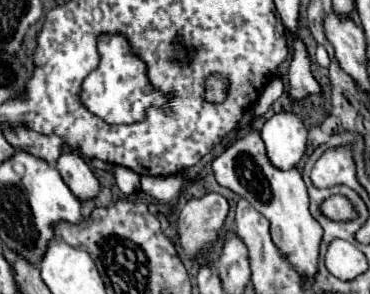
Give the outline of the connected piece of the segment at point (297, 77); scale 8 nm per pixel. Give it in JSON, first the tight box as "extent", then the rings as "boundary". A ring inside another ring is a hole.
{"extent":[289,40,321,100],"boundary":[[[295,40],[295,44],[293,44],[293,60],[291,60],[291,68],[289,68],[289,82],[291,82],[291,98],[295,98],[295,100],[303,100],[309,94],[321,92],[319,82],[311,74],[307,48],[301,40]]]}

